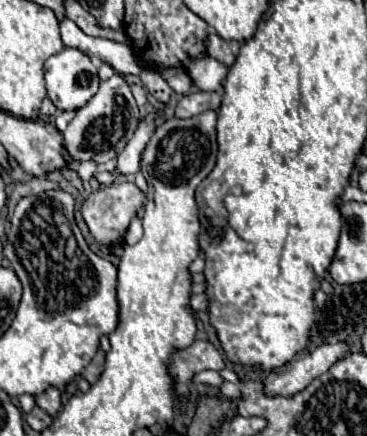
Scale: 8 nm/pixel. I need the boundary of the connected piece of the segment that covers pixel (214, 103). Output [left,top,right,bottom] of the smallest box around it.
[175,93,221,119]

